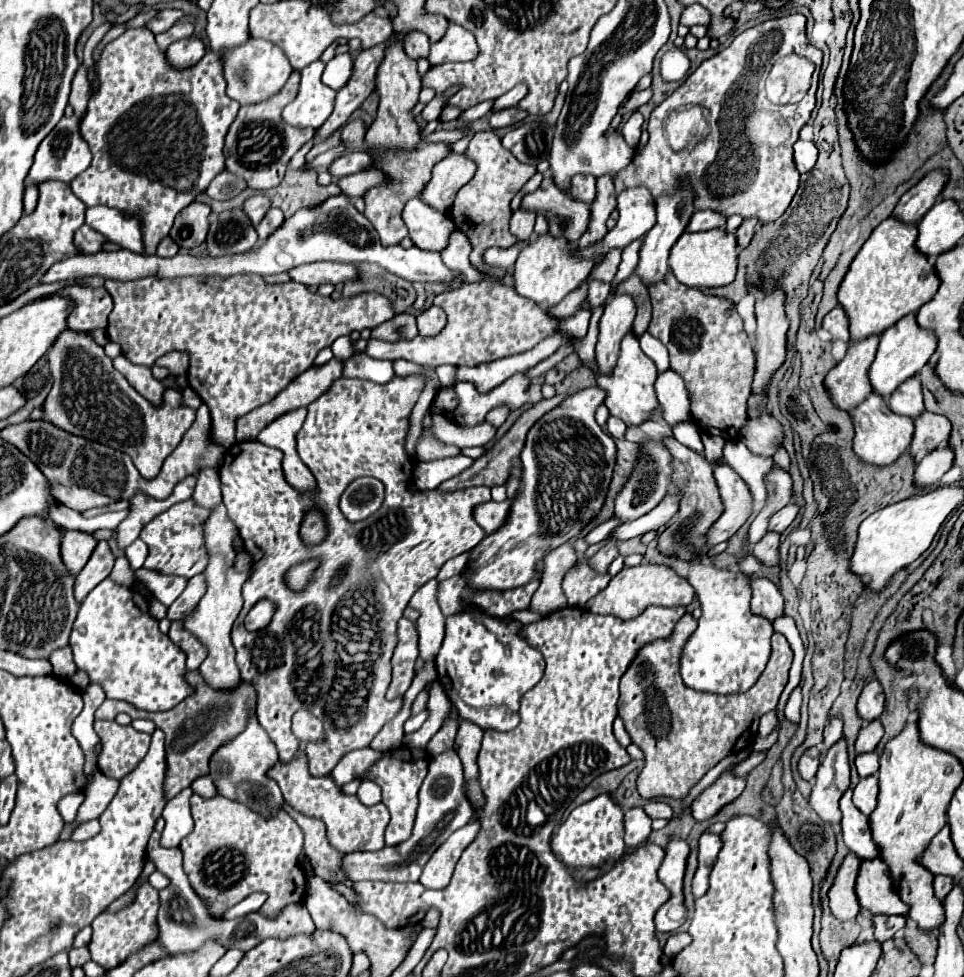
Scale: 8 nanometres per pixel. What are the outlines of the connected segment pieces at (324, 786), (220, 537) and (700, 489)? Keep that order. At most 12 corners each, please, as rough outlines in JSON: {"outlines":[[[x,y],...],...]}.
{"outlines":[[[305,749],[269,777],[341,853],[379,851],[389,811],[313,777]],[[219,503],[205,523],[207,593],[185,617],[209,649],[215,689],[241,683],[231,627],[249,571],[235,571],[237,527]],[[665,439],[679,513],[659,535],[661,555],[707,557],[707,531],[723,513],[713,467]]]}

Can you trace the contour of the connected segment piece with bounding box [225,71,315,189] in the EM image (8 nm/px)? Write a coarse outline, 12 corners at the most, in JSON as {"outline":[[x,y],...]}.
{"outline":[[297,95],[243,105],[225,137],[227,169],[253,189],[275,187],[315,129],[285,125]]}

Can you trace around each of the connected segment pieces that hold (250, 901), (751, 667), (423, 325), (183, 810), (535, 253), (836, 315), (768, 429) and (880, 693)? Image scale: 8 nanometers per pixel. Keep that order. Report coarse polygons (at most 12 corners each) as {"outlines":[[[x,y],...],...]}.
{"outlines":[[[253,893],[227,911],[227,917],[257,911],[265,903],[265,893]],[[689,565],[703,615],[681,657],[687,687],[743,693],[773,625],[743,573]],[[433,305],[417,315],[419,335],[435,337],[447,325],[445,311]],[[193,791],[167,801],[162,846],[178,846],[193,830]],[[549,233],[525,243],[513,287],[557,305],[595,267]],[[841,307],[825,315],[823,329],[849,343],[849,321]],[[761,407],[739,439],[757,455],[771,457],[783,445],[783,427]],[[877,679],[865,685],[857,709],[873,721],[885,709],[885,691]]]}

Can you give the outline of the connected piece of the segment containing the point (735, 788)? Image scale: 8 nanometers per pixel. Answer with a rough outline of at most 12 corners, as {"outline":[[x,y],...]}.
{"outline":[[723,773],[693,801],[695,821],[711,819],[745,789]]}

